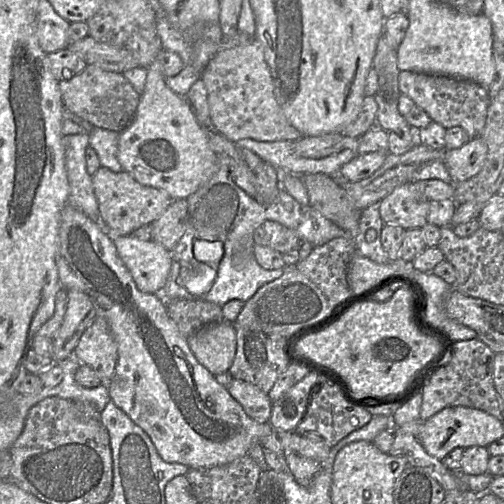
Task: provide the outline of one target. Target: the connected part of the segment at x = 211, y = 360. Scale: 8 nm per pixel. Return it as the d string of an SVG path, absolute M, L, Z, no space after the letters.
M222 320L207 325L191 335L187 343L197 361L212 375L229 371L236 354L236 332L232 323Z

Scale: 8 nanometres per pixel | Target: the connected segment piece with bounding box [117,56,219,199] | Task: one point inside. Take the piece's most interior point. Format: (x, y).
(164, 146)

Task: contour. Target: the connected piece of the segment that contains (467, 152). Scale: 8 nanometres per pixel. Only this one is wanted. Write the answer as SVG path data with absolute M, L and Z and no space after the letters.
M477 136L459 148L446 150L443 163L452 181L458 183L475 176L482 169L486 155L487 145Z

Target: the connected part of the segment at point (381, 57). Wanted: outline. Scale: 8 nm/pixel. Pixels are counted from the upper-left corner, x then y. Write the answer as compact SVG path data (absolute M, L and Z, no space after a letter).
M384 33L377 42L372 67L378 74L378 89L373 95L378 106L376 123L387 132L411 139L411 126L398 109L401 91L398 84L400 69L397 64L397 47L389 44Z

